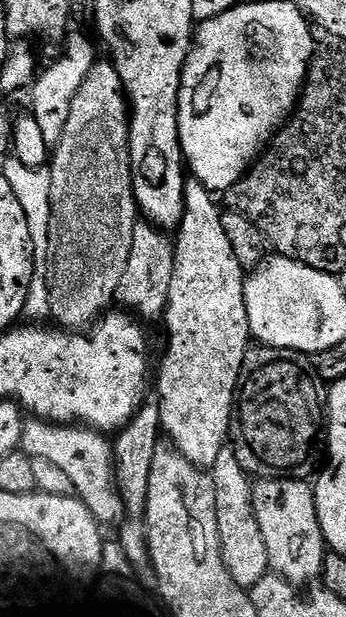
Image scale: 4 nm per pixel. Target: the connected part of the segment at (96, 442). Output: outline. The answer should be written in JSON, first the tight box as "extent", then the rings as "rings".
{"extent":[20,417,126,524],"rings":[[[32,417],[25,422],[20,447],[32,459],[46,457],[46,461],[58,465],[58,469],[66,469],[73,492],[87,505],[97,523],[119,524],[125,518],[126,504],[116,487],[113,444],[104,439],[107,438],[101,432],[90,427],[65,425]]]}

